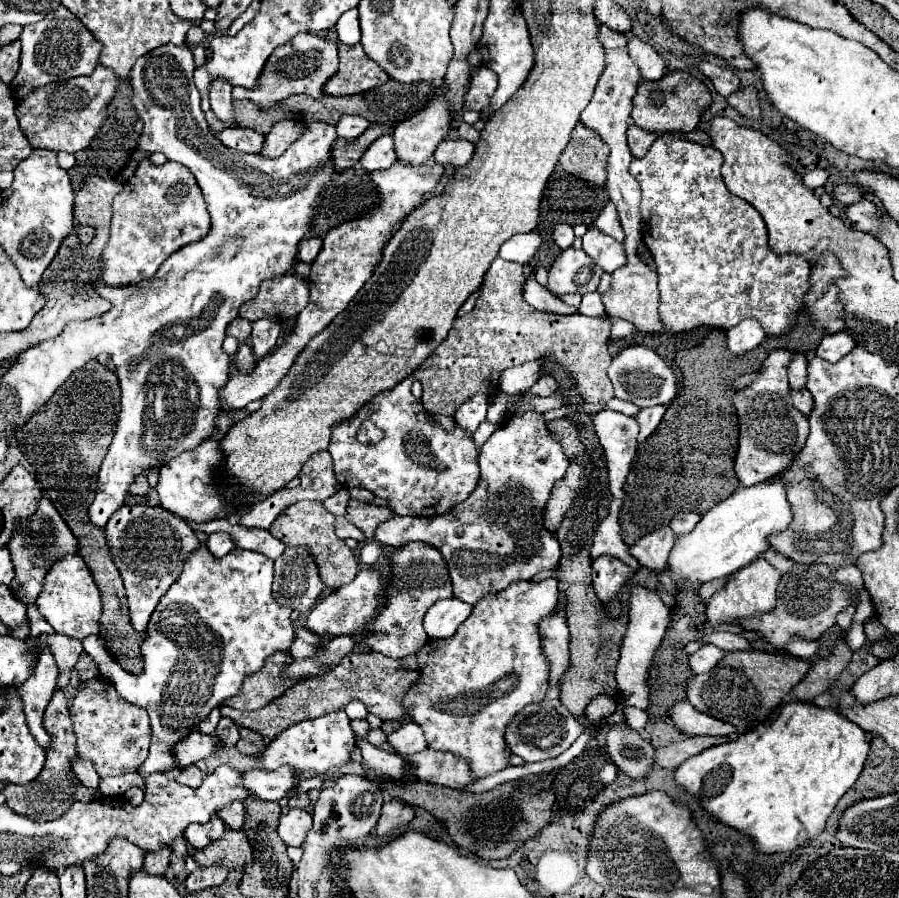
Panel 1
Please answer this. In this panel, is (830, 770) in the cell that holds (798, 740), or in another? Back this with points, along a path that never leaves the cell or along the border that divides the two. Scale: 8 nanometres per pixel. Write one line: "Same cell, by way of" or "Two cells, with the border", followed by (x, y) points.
Same cell, by way of (808, 757), (823, 777)

